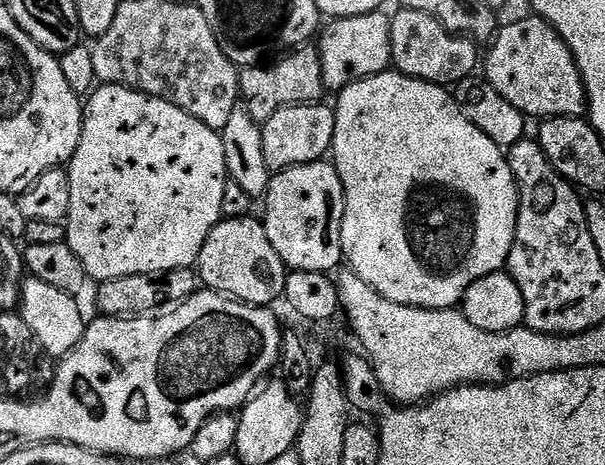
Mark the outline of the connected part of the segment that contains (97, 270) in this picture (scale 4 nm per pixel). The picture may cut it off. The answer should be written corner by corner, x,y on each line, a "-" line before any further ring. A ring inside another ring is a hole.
100,84
86,98
81,139
77,151
71,156
67,174
71,188
69,215
65,222
67,246
73,251
73,255
77,255
77,259
81,259
88,278
95,283
121,279
129,275
154,275
172,273
174,269
192,268
198,262
201,247
205,247
205,239
209,239
209,231
213,231
213,227
219,224
223,217
221,199
225,195
225,187
229,180
225,167
223,138
216,130
205,127
205,123
201,123
201,119
193,119
193,115
185,115
185,111
181,111
181,107
173,107
173,103
165,103
147,93
138,93
136,89
128,89
125,85
104,84

